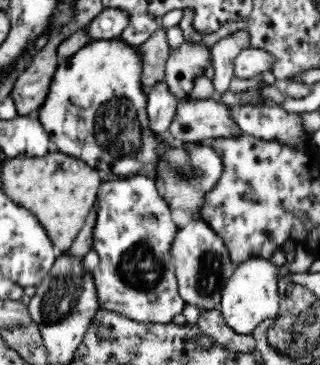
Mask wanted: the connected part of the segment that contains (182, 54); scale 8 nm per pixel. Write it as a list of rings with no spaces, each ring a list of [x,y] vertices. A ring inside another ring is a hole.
[[[184,41],[178,49],[169,52],[163,80],[178,99],[185,98],[194,89],[196,79],[204,75],[204,67],[212,58],[208,45]]]

